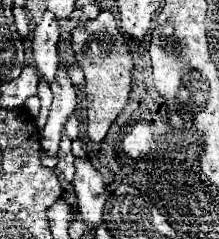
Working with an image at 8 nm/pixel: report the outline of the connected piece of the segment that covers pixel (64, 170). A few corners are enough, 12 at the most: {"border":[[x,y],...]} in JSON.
{"border":[[62,133],[58,171],[70,185],[74,179],[76,157],[70,151],[70,139]]}

